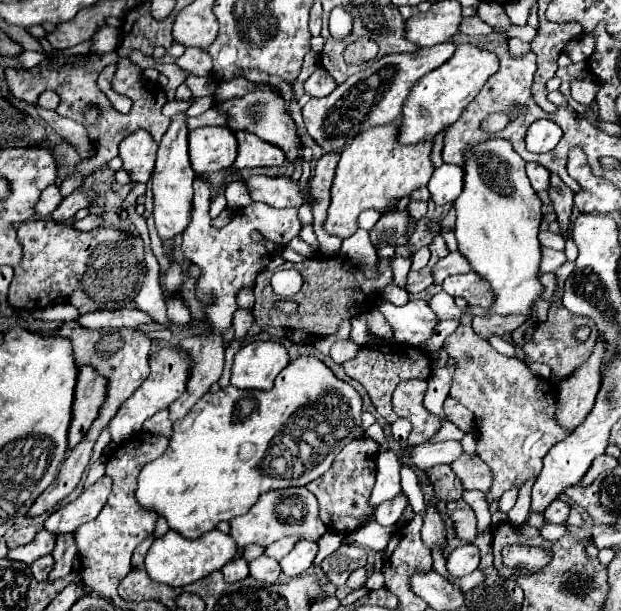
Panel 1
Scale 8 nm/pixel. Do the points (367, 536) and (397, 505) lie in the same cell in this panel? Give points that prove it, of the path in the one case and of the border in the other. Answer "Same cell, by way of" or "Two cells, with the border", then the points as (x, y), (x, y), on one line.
Two cells, with the border (375, 521), (377, 521), (379, 524), (385, 527), (397, 525)

